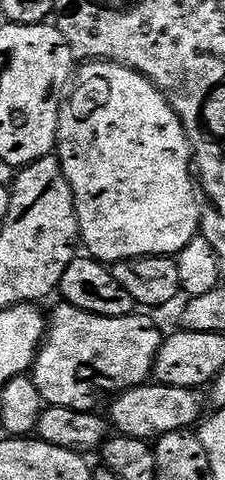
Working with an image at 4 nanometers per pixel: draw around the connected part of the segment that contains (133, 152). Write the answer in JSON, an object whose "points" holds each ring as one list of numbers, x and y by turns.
{"points":[[115,61,107,66,100,65,96,75,104,82,104,97,99,100,97,108,84,116,69,115,68,110,60,110,60,129,58,136,58,158,60,167,64,170,66,181,72,190,76,202,76,224,80,227,80,237,83,246,88,246,87,254,91,258,105,264,122,263,126,259,143,259,145,257,175,257,180,254,190,241,197,238,202,227,202,203,196,200,196,187,192,184,192,155,194,159,193,144,188,141,188,132,184,130,184,123,176,115,168,98,139,71,123,66]]}

